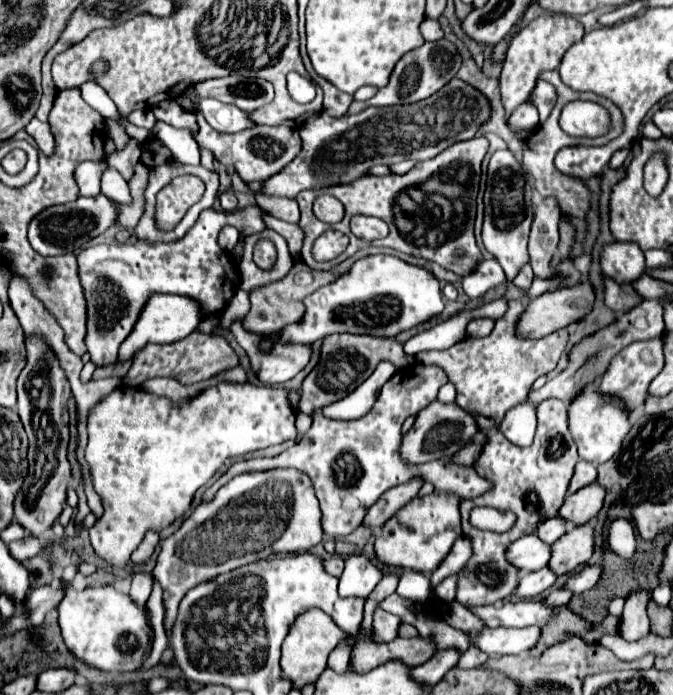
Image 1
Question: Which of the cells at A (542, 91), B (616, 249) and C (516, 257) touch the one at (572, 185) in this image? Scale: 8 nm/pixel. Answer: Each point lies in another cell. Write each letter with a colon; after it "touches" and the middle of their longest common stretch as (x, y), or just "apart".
A: touches (556, 97)
B: apart
C: touches (529, 176)

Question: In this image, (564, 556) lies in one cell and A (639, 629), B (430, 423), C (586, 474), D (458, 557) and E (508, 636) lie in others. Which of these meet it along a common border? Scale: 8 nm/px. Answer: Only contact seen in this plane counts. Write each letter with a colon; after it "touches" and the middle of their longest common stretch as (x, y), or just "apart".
A: apart
B: apart
C: apart
D: apart
E: apart

